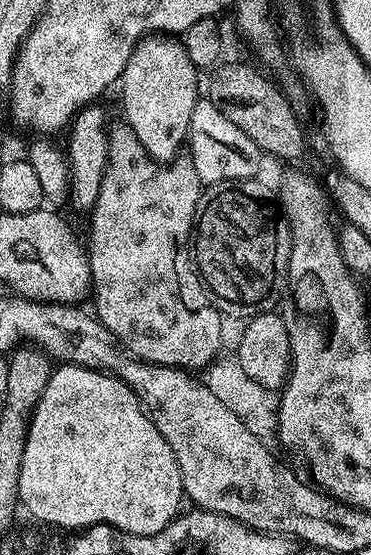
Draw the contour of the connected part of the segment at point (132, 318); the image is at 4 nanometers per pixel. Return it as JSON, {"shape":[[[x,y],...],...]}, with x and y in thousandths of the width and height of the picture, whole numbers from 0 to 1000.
{"shape":[[[323,223],[321,229],[302,232],[294,241],[299,267],[288,283],[291,301],[283,317],[272,328],[272,346],[261,353],[245,391],[245,443],[240,436],[240,470],[245,476],[245,514],[251,517],[251,537],[256,530],[253,571],[305,605],[318,613],[323,625],[345,640],[361,641],[377,652],[407,652],[415,659],[477,659],[485,667],[507,670],[544,668],[577,652],[593,636],[590,622],[601,616],[601,580],[604,568],[593,566],[577,551],[569,550],[569,539],[536,505],[528,481],[520,477],[518,459],[509,456],[509,438],[520,429],[520,409],[526,405],[526,377],[536,366],[536,351],[547,348],[553,332],[531,317],[531,303],[520,303],[512,283],[482,281],[458,295],[431,295],[412,290],[391,274],[380,252],[356,238],[350,227]]]}

